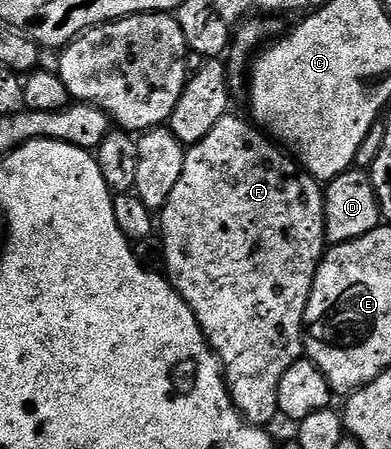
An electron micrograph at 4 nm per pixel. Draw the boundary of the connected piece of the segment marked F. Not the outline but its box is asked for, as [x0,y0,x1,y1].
[160,114,328,426]

